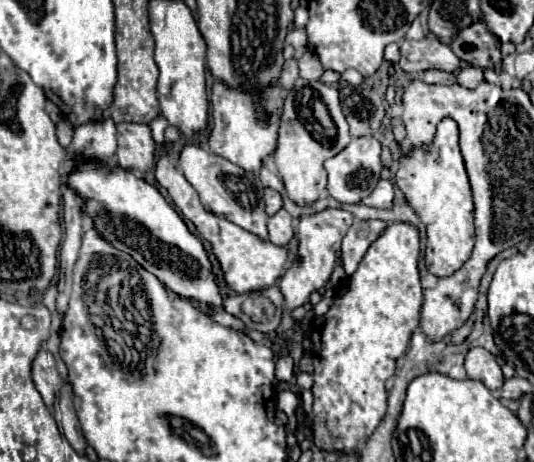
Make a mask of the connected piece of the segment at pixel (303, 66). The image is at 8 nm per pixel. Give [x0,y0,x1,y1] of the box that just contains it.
[298,54,324,80]

